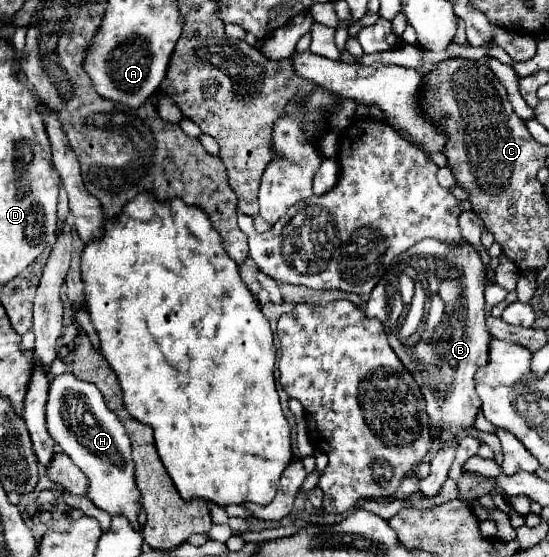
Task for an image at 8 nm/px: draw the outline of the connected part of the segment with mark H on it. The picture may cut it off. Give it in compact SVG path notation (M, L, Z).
M72 373L54 377L46 403L46 421L56 445L90 479L88 497L94 501L94 505L108 511L110 515L122 513L128 517L128 521L136 521L140 509L140 491L136 489L134 481L130 439L120 419L106 407L98 387L74 377Z

